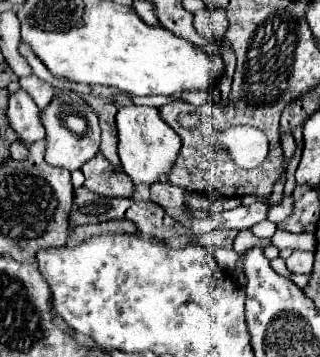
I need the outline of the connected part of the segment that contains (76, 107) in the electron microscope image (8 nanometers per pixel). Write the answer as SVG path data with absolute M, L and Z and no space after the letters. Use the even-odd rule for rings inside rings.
M55 98L47 108L45 112L41 114L41 120L43 120L43 126L47 130L47 152L45 152L45 160L51 164L51 166L59 166L59 168L67 168L67 170L79 170L87 160L91 160L97 152L99 152L99 142L101 142L101 130L99 126L95 124L97 122L97 116L93 110L89 110L89 106L81 100L81 98ZM63 114L79 114L87 120L87 130L85 134L75 134L71 132L65 122L63 122Z

